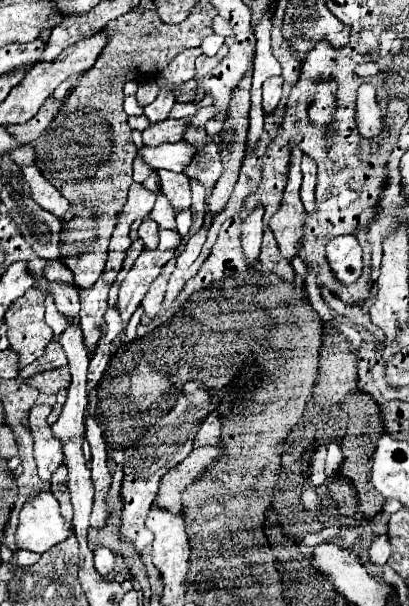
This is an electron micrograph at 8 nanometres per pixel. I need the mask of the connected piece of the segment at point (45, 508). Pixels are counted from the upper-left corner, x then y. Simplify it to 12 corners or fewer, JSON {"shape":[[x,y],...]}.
{"shape":[[50,493],[20,511],[16,543],[44,553],[66,541],[74,527]]}

